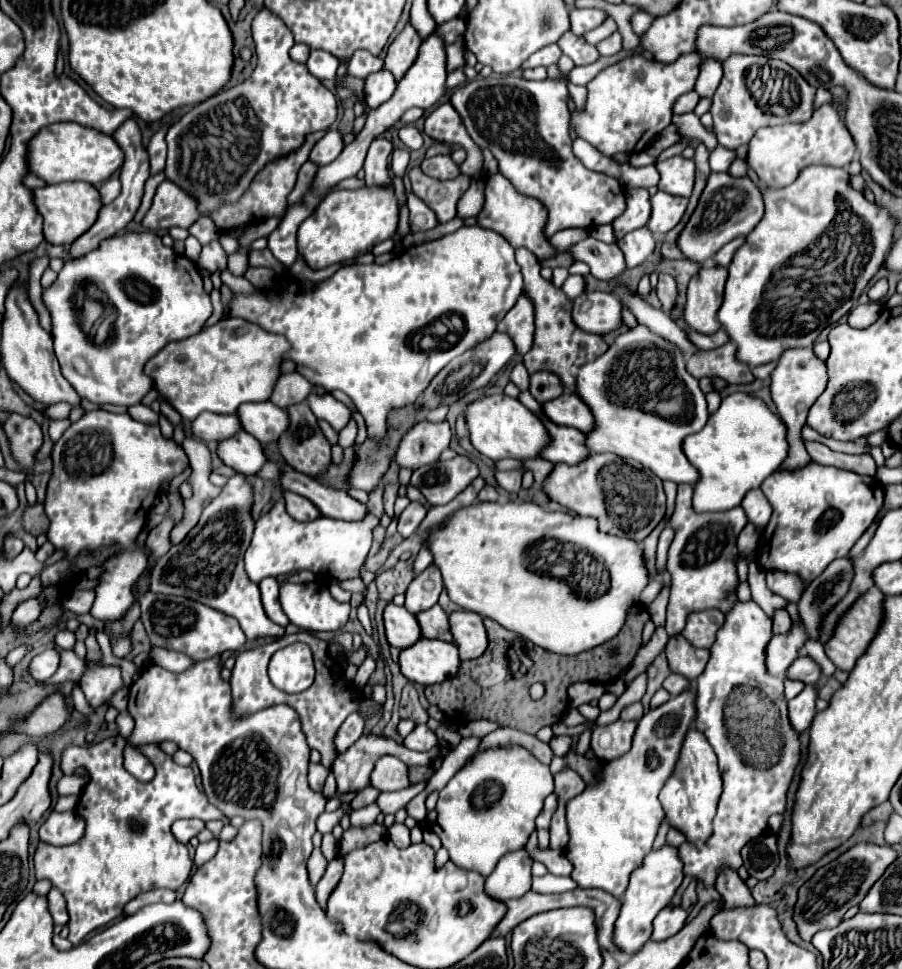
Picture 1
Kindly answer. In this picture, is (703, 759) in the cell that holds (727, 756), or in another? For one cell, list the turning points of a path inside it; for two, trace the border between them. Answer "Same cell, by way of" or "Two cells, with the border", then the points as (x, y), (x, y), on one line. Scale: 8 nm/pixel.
Two cells, with the border (709, 839), (711, 833), (713, 833), (713, 819), (715, 818), (720, 796), (723, 792), (723, 780), (714, 749), (710, 746), (706, 736), (695, 727)

